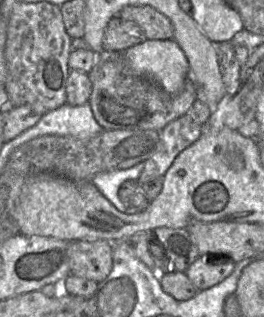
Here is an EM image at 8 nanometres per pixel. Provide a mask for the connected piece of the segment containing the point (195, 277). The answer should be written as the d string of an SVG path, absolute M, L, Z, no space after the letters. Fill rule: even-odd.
M223 255L200 256L185 273L198 291L206 290L228 277L233 272L235 263Z

